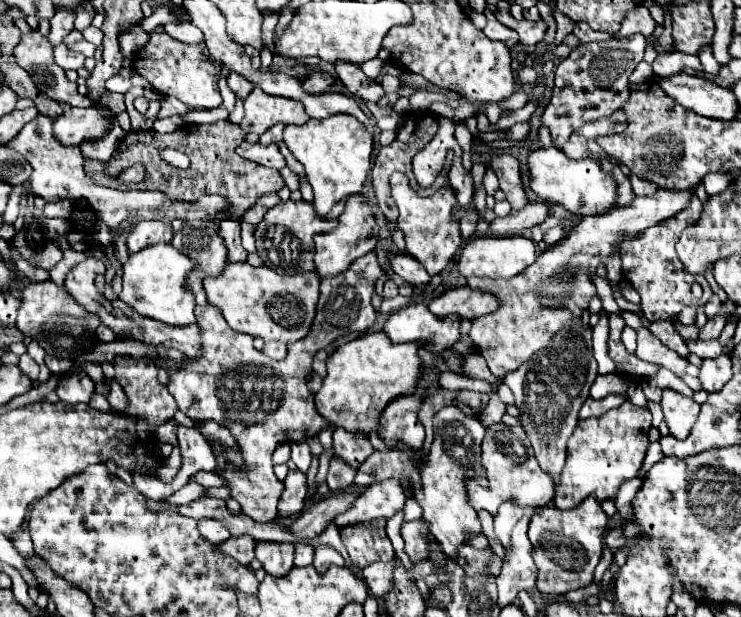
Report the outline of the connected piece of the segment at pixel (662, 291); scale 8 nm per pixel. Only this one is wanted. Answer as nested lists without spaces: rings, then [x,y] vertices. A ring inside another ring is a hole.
[[[693,193],[689,205],[681,213],[677,213],[671,219],[665,219],[663,223],[659,223],[655,227],[645,229],[645,233],[641,233],[641,237],[621,243],[623,275],[629,279],[629,283],[635,287],[635,291],[641,295],[641,311],[649,321],[671,319],[671,317],[679,315],[679,311],[693,301],[691,287],[697,279],[691,277],[683,269],[681,261],[675,253],[675,243],[679,241],[681,231],[687,225],[693,225],[699,219],[699,215],[701,215],[701,201]],[[623,249],[625,249],[625,253],[623,253]]]

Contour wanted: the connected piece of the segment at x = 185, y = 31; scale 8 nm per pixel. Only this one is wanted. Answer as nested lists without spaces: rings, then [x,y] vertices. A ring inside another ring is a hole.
[[[190,22],[167,23],[164,25],[166,32],[174,39],[187,44],[199,44],[204,42],[202,31]]]

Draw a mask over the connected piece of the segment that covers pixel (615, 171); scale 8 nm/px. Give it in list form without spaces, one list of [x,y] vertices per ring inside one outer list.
[[[597,159],[597,163],[601,163],[601,169],[603,169],[605,173],[611,173],[611,177],[613,177],[615,183],[617,183],[617,205],[619,205],[619,207],[631,205],[633,199],[635,199],[635,193],[633,193],[633,189],[631,189],[629,177],[625,177],[619,167],[615,167],[613,163],[609,163],[609,161],[605,161],[605,159]]]

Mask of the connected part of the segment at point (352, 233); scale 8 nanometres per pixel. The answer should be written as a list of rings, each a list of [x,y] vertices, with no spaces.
[[[361,195],[347,197],[347,205],[339,217],[339,225],[329,233],[321,233],[321,235],[313,237],[313,241],[315,241],[315,273],[319,275],[319,279],[323,279],[327,275],[333,277],[333,275],[343,273],[355,259],[373,251],[375,243],[377,243],[377,235],[379,235],[379,227],[375,223],[375,215],[373,215],[371,205],[367,203],[367,199],[363,199]]]

